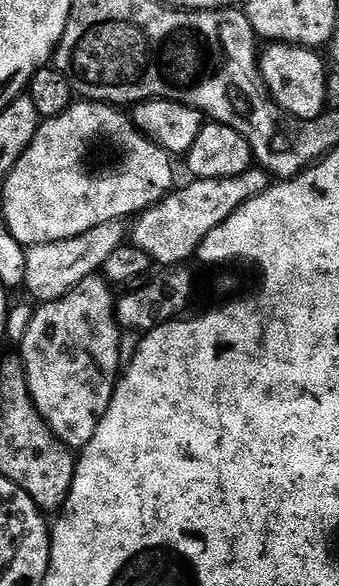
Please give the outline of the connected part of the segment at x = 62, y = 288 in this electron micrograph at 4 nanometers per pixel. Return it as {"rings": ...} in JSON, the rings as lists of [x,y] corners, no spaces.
{"rings":[[[123,221],[107,222],[98,224],[98,228],[90,228],[90,232],[79,234],[70,240],[27,247],[24,280],[26,290],[29,290],[37,298],[35,301],[40,304],[65,298],[75,286],[82,284],[82,280],[103,271],[110,254],[125,245],[126,226],[125,230],[124,226]]]}

